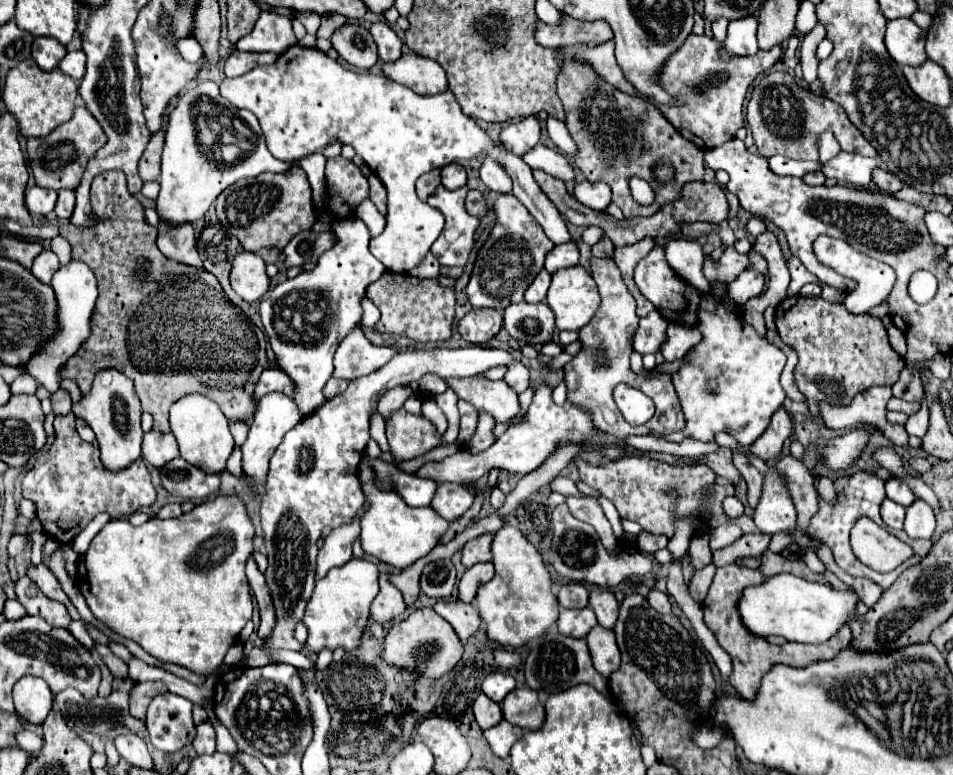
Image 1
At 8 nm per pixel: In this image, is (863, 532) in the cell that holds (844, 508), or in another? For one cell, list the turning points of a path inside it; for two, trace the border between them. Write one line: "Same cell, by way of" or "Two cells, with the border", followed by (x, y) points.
Two cells, with the border (878, 524), (871, 518), (861, 517), (854, 524), (849, 537), (856, 558), (862, 564), (875, 570)

